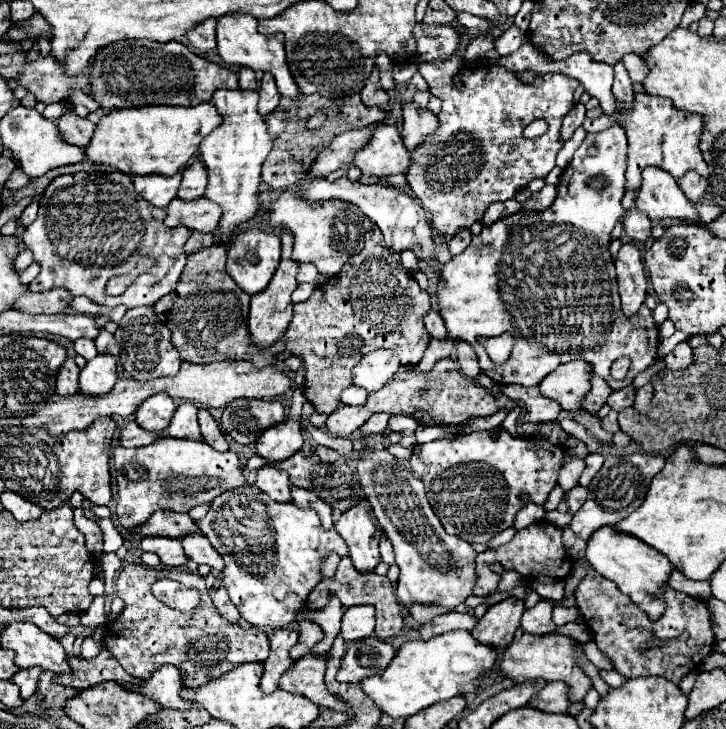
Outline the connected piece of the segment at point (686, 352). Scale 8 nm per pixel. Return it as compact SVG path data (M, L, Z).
M686 341L679 343L675 350L664 357L666 367L670 370L682 370L693 363L693 349Z

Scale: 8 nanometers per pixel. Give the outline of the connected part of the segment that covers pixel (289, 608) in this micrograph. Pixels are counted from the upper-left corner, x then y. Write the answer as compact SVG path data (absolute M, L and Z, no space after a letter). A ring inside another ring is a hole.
M239 486L227 490L211 502L211 508L205 518L197 520L197 528L203 536L209 538L211 546L223 556L225 570L223 582L229 590L233 604L239 608L241 616L257 628L283 628L295 622L295 614L305 608L309 594L323 580L321 562L331 554L348 555L348 548L337 536L333 528L325 530L315 510L301 510L291 502L275 502L265 492L259 492L255 486Z

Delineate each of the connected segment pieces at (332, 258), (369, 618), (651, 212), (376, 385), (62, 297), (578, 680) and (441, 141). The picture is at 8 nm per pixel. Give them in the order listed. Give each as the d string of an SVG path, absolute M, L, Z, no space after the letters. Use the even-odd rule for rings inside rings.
M285 190L271 206L269 226L271 228L287 228L293 234L293 260L313 262L319 272L327 276L339 274L343 264L363 250L363 214L355 204L343 200L325 200L325 202L307 202L299 192Z
M351 606L343 616L341 634L347 642L373 636L375 630L375 608L373 606Z
M645 168L643 184L637 192L635 204L641 212L649 216L649 220L663 220L663 218L679 218L699 222L699 212L691 200L681 192L677 180L663 172L661 168Z
M375 350L365 354L353 368L353 384L367 392L379 390L401 366L399 356L393 350Z
M51 288L45 292L23 292L15 302L13 308L29 314L61 314L69 312L69 302L73 296L63 292L63 288Z
M519 628L511 646L507 646L505 652L501 654L499 670L503 676L511 678L515 684L535 680L535 678L543 678L547 682L561 680L569 686L569 692L567 692L569 702L581 702L587 688L591 686L591 680L575 664L575 644L577 642L573 638L567 638L567 636L559 636L559 634L533 636L533 634L525 632L523 628Z
M453 54L451 58L443 62L433 62L433 64L419 64L419 72L423 74L425 82L429 84L429 90L433 96L437 96L443 106L441 112L437 114L439 126L435 132L425 140L425 146L429 144L429 150L413 150L411 158L423 160L425 166L409 166L405 172L407 184L413 190L413 194L419 198L423 208L429 212L431 224L435 230L441 234L457 234L463 228L469 228L473 222L483 218L485 208L491 202L505 202L511 200L521 188L527 188L531 180L535 178L545 178L553 166L555 166L555 156L563 148L561 140L561 120L563 116L573 108L573 92L577 88L577 80L569 78L565 74L545 74L543 82L539 86L535 84L523 84L521 80L515 78L513 72L499 64L481 64L481 66L469 66L463 62L463 56ZM453 78L459 78L463 88L451 86ZM533 120L545 120L549 124L549 130L539 136L527 140L523 136L523 130L533 122ZM463 136L469 136L471 140L479 142L483 146L481 150L463 150Z

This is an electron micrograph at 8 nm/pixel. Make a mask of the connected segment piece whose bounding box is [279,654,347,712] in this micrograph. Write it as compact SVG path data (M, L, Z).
M307 654L293 662L293 666L281 676L279 688L293 694L301 694L309 698L313 704L319 704L321 708L347 712L347 704L343 704L343 700L335 700L335 696L329 696L327 686L323 684L323 676L325 676L325 658L315 658Z

